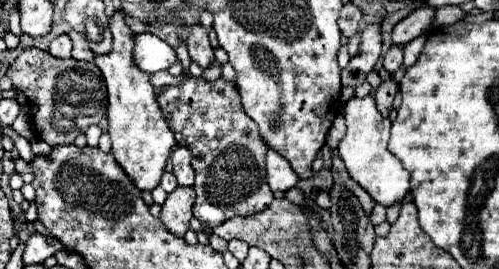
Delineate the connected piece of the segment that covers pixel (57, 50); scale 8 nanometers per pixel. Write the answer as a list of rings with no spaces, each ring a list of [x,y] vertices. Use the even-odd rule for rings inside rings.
[[[62,34],[62,36],[54,38],[52,44],[50,44],[50,48],[48,48],[48,52],[50,52],[52,56],[56,56],[56,58],[70,58],[72,44],[70,44],[68,34]]]

